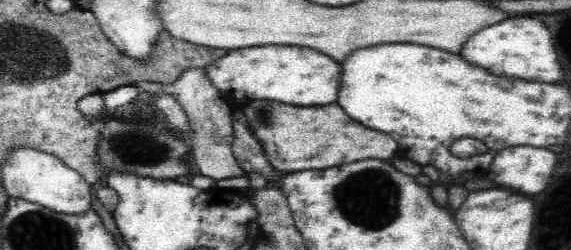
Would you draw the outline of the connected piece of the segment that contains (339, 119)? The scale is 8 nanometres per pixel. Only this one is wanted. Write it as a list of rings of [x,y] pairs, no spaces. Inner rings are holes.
[[[252,101],[244,107],[244,115],[262,143],[270,167],[274,171],[292,173],[300,169],[326,169],[364,159],[392,159],[396,141],[384,133],[368,129],[352,121],[340,105],[320,105],[312,109],[284,105],[278,101]],[[312,161],[312,163],[310,163]]]

